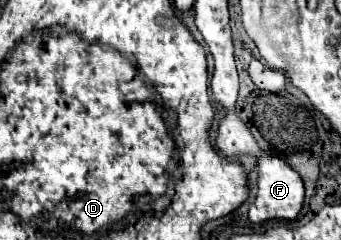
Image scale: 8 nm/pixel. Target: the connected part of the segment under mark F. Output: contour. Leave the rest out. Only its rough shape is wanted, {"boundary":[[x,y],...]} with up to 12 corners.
{"boundary":[[260,156],[250,222],[294,220],[304,184],[284,160]]}

